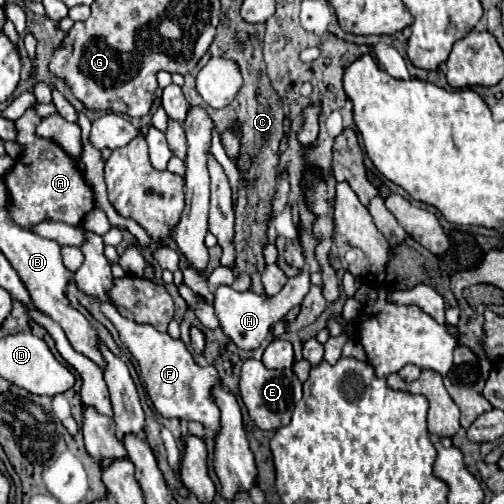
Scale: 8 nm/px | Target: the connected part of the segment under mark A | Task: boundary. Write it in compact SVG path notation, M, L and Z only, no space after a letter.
M28 109L20 119L16 119L18 127L16 143L24 147L24 153L16 159L12 171L4 177L4 183L10 193L8 211L12 219L24 229L44 219L64 221L68 225L80 225L84 213L94 207L92 189L84 181L74 161L64 153L64 149L56 141L36 137L38 123L40 117L34 113L34 109Z

